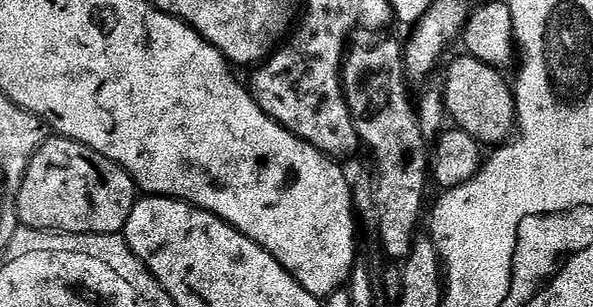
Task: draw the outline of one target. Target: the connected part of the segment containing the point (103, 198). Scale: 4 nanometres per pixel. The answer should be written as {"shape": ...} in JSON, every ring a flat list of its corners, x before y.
{"shape":[[49,137,36,149,16,197,16,216,32,230,120,234,138,201,138,187,114,160,73,138]]}

